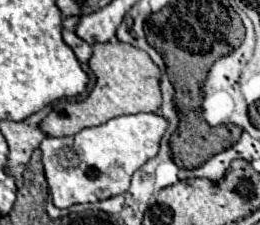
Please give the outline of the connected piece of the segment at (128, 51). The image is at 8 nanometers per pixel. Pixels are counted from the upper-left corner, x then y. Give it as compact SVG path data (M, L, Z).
M112 39L108 43L96 43L94 53L90 57L90 69L96 75L96 85L90 91L90 95L84 101L68 101L60 99L52 103L50 113L42 119L40 129L50 137L62 137L62 135L76 135L78 131L86 127L102 125L114 117L120 115L132 115L132 113L156 113L162 103L158 79L160 69L152 63L148 53L128 45L120 43L118 39Z

